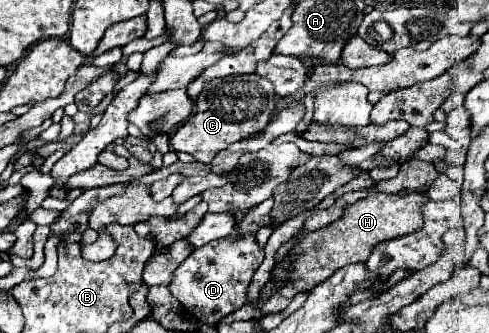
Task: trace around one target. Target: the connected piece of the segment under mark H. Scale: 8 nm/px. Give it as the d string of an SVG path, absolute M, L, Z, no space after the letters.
M371 194L365 200L359 200L351 206L345 208L345 216L335 220L333 224L319 228L315 232L305 232L299 238L299 244L285 256L283 262L279 262L273 268L275 276L281 276L281 268L287 264L293 266L293 280L287 282L283 288L277 290L277 294L271 296L271 300L267 302L271 310L269 312L281 312L289 306L289 302L301 294L301 292L311 292L317 284L321 284L323 280L327 280L333 272L337 272L339 268L347 266L347 264L357 264L357 262L365 262L373 250L373 246L377 246L383 240L391 240L403 234L411 234L415 230L419 230L423 226L423 216L421 216L421 204L425 202L425 194L407 194L407 196L399 196L399 194Z

